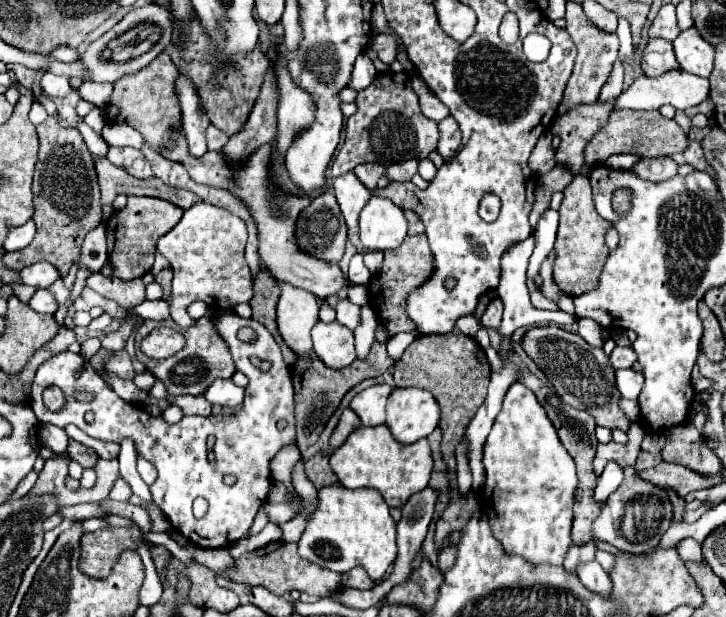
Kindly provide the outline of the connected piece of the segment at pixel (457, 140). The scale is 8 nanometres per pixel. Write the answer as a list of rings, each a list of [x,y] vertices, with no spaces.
[[[453,117],[439,121],[439,147],[437,151],[443,159],[451,159],[461,145],[461,129]]]

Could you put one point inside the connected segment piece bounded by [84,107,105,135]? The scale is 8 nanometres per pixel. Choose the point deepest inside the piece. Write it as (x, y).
(93, 118)

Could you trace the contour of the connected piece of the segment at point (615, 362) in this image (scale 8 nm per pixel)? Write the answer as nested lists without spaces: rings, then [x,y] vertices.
[[[615,347],[609,359],[611,359],[613,369],[627,369],[637,361],[635,351],[631,351],[631,347]]]

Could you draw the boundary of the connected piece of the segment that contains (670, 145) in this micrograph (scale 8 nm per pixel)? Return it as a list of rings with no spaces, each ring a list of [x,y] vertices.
[[[613,111],[609,115],[607,127],[599,131],[591,143],[585,149],[585,163],[599,165],[605,163],[607,157],[615,153],[635,153],[641,157],[663,157],[663,155],[673,155],[673,153],[683,153],[689,147],[689,137],[685,131],[671,119],[665,119],[659,115],[659,111]]]

